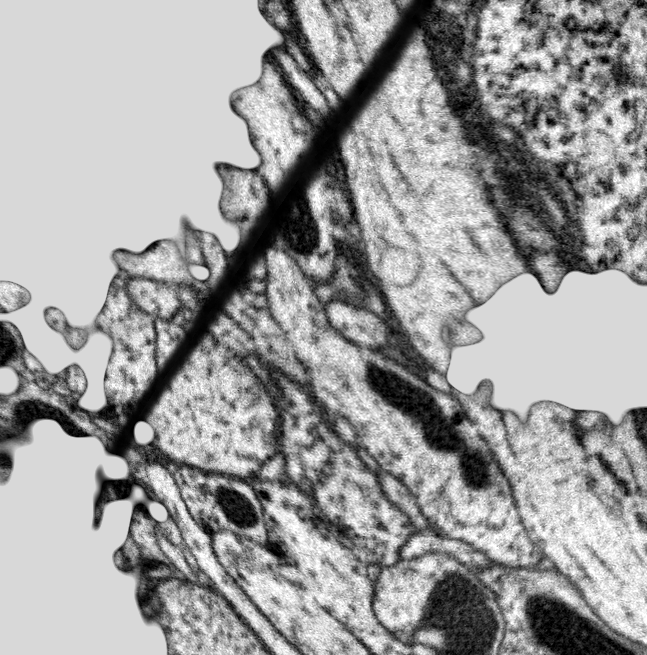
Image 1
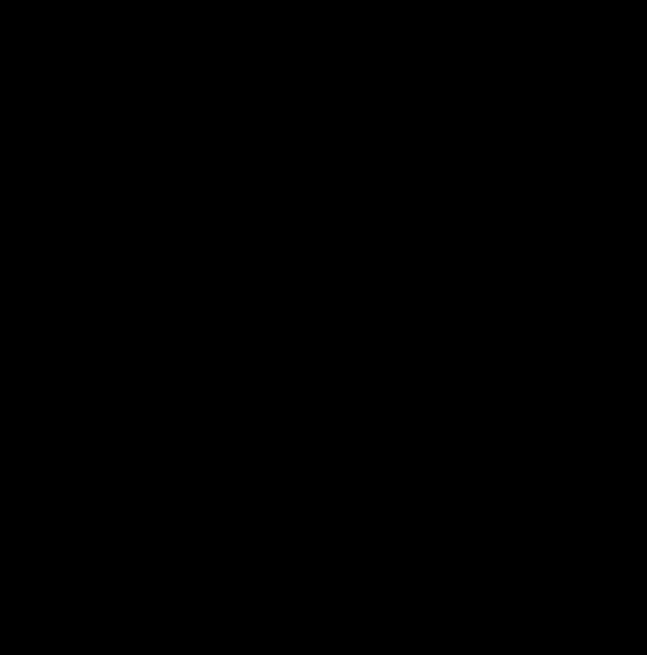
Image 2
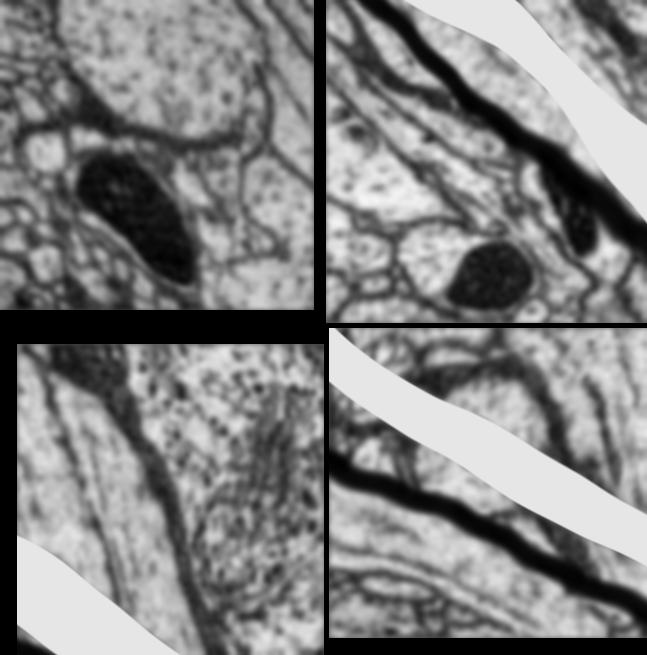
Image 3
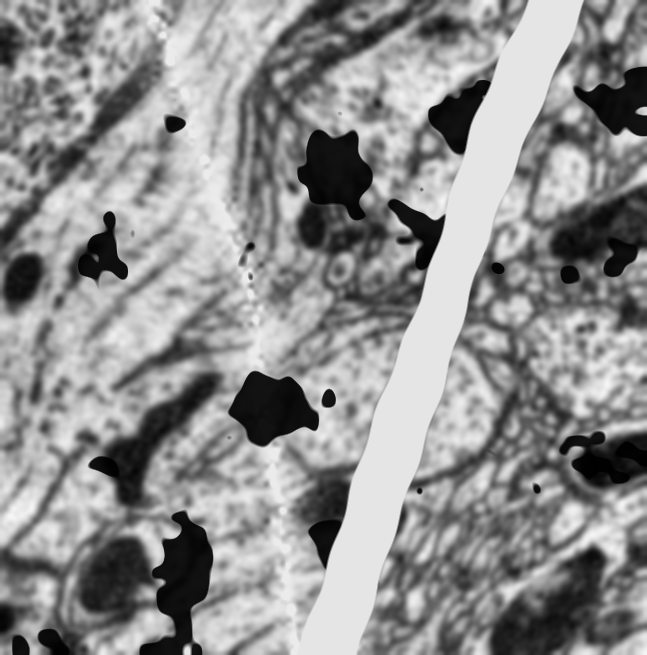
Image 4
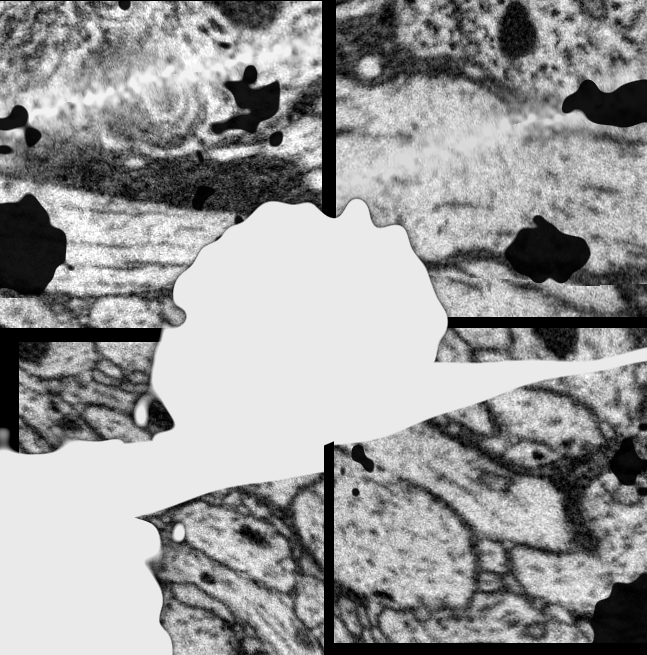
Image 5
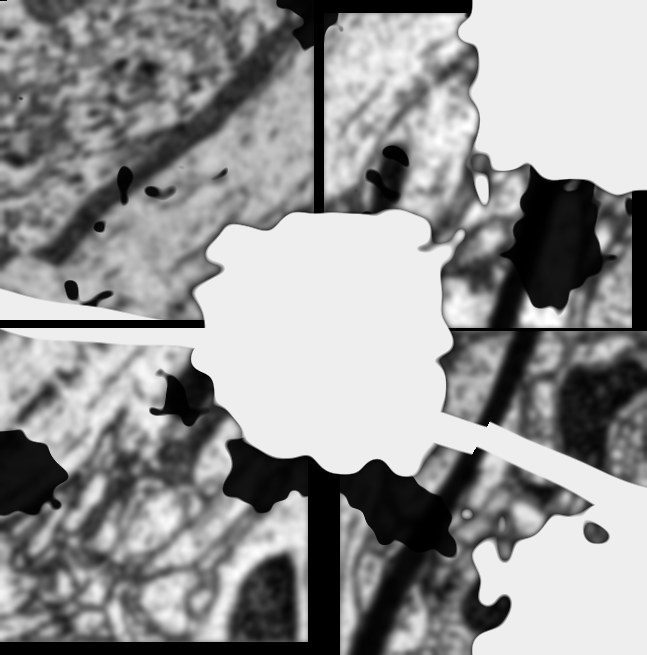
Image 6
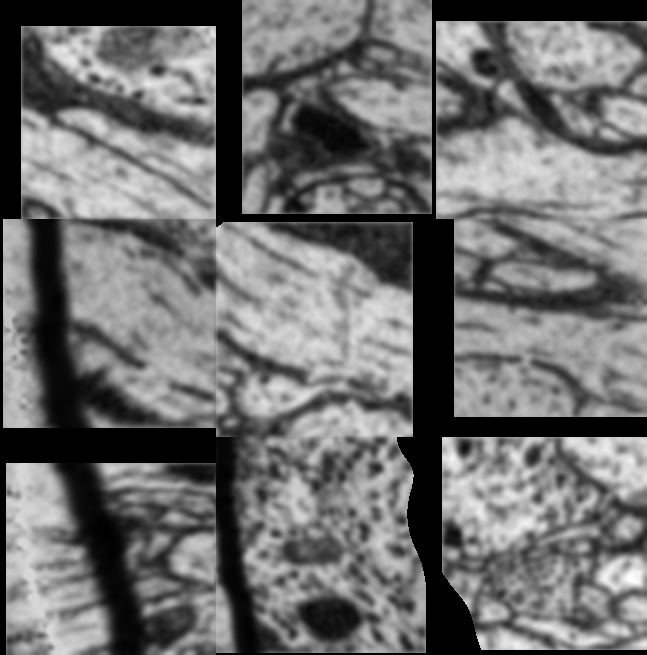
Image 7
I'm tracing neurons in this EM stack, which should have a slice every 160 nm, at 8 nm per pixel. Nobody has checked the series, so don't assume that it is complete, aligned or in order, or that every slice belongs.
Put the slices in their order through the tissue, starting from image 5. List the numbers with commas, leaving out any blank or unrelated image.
5, 7, 3, 6, 1, 4

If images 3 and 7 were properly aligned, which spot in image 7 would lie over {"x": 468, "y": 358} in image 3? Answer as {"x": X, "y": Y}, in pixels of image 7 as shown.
{"x": 281, "y": 413}

